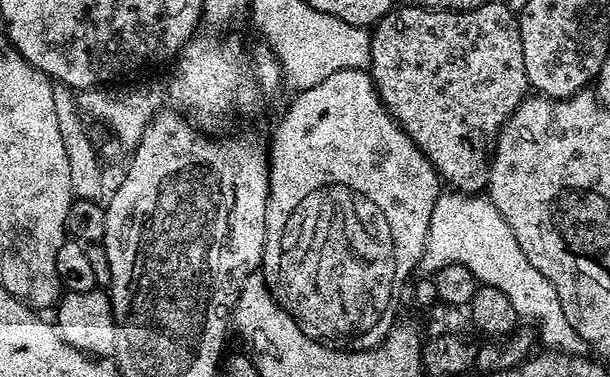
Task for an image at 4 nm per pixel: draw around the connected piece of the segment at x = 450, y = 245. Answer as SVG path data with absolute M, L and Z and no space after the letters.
M442 193L436 198L430 213L422 267L425 272L435 273L451 263L466 265L477 284L500 289L514 305L521 320L529 319L536 323L541 341L548 346L545 348L566 355L585 354L586 344L582 337L578 337L574 325L566 321L566 313L562 313L562 301L558 301L554 285L550 285L550 281L546 281L546 277L526 261L526 253L522 253L522 245L518 245L510 225L506 225L506 217L502 217L492 200L483 194Z

